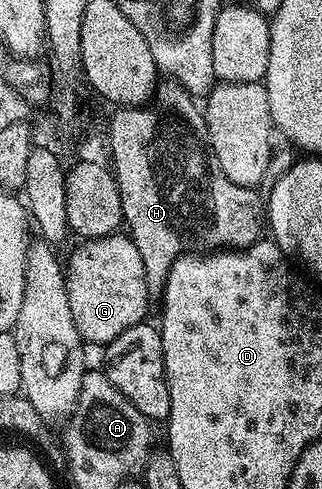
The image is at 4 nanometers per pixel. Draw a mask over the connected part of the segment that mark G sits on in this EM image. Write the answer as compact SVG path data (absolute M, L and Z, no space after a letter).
M125 234L81 240L78 245L65 268L71 318L75 318L75 326L86 345L104 346L119 338L123 330L131 330L131 326L146 319L151 293L143 270L143 258L139 258L135 242Z

